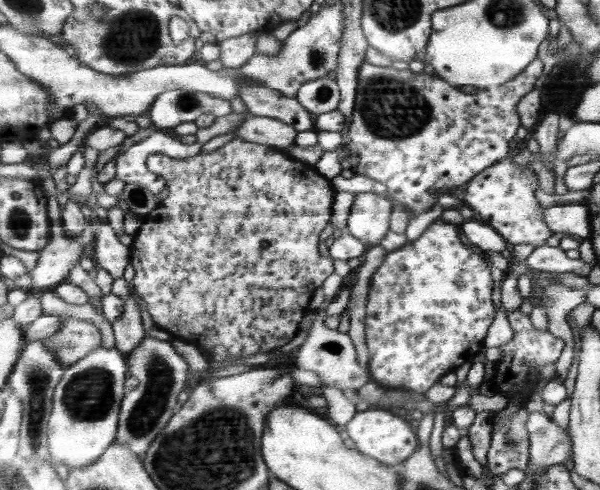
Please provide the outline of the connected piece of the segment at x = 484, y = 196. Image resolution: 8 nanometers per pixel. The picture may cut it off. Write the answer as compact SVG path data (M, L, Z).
M509 156L476 174L462 200L473 212L478 212L484 223L499 231L508 243L528 243L536 248L544 245L546 239L553 235L542 220L541 212L544 209L534 195L537 189L540 189L540 186L536 173L526 166L514 164Z

